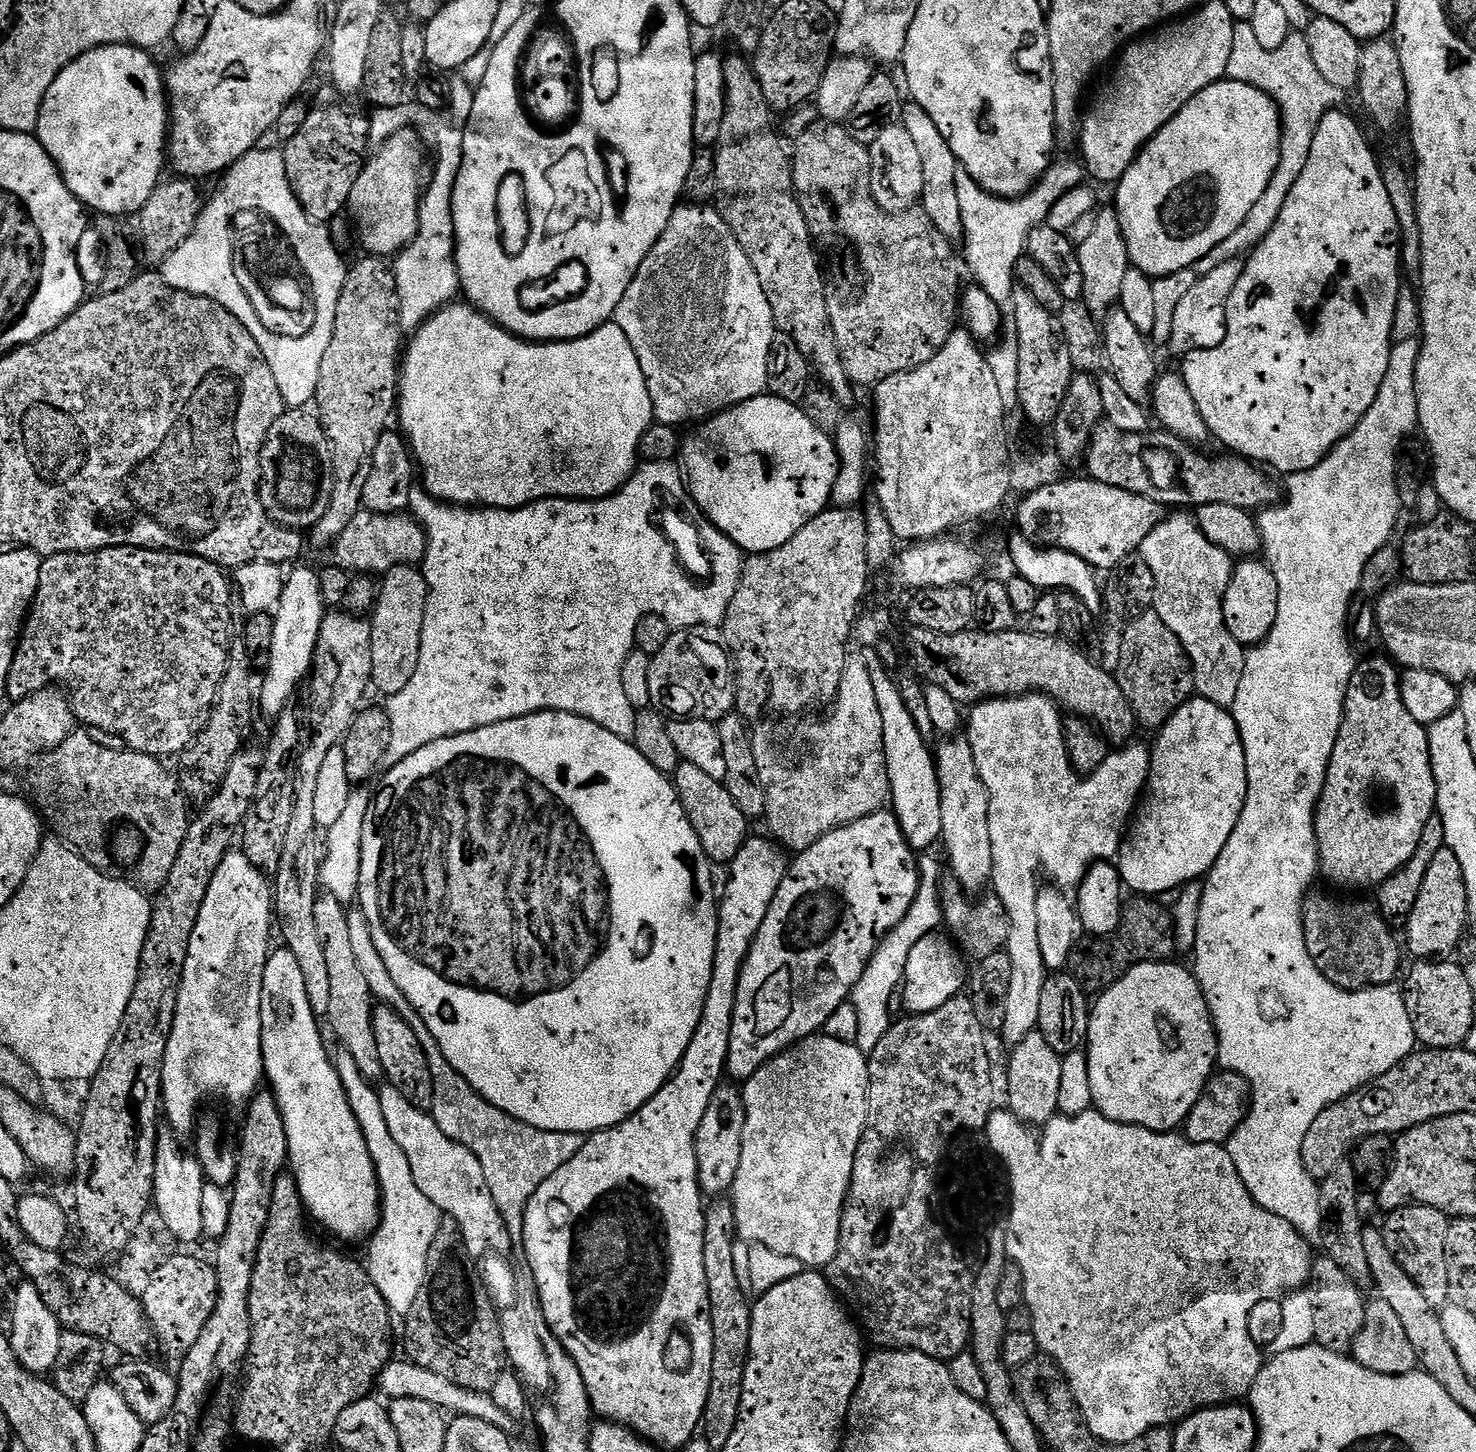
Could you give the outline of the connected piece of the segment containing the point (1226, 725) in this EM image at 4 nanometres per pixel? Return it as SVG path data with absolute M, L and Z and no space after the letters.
M1193 698L1187 700L1174 715L1164 723L1163 728L1155 733L1156 745L1151 745L1152 768L1148 772L1148 787L1146 795L1143 797L1142 803L1139 805L1138 811L1134 816L1134 826L1129 827L1124 840L1120 843L1118 853L1118 867L1120 870L1120 879L1127 891L1132 894L1139 894L1144 898L1156 898L1161 894L1159 892L1172 892L1189 884L1191 880L1200 880L1207 877L1208 871L1214 866L1214 862L1218 858L1218 854L1222 854L1222 850L1226 846L1226 842L1230 842L1230 834L1234 834L1234 826L1238 826L1238 818L1244 809L1246 802L1246 790L1248 783L1246 782L1246 754L1244 747L1240 741L1238 734L1238 726L1234 722L1231 711L1229 709L1218 706L1209 700Z

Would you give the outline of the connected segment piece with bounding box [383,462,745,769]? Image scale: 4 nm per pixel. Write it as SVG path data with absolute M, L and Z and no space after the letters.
M662 462L641 463L620 491L601 500L539 500L524 508L453 506L433 500L420 490L412 493L411 515L424 525L424 531L428 533L428 549L422 561L424 581L428 587L428 605L422 626L418 670L414 678L410 678L410 686L406 686L406 690L389 696L386 700L386 711L390 718L390 746L383 762L385 769L393 768L398 762L410 758L414 750L422 750L422 746L438 742L438 738L457 736L463 732L478 730L482 726L490 726L494 722L506 722L535 712L569 712L594 721L602 726L602 730L610 730L610 734L618 738L631 741L637 709L630 706L626 699L626 690L622 690L622 666L626 666L626 658L634 651L632 645L636 643L638 622L654 615L661 616L674 630L708 630L704 628L711 624L723 625L728 607L740 585L740 575L744 573L745 557L742 549L731 538L722 535L697 504L688 504L692 512L684 512L684 520L688 520L688 524L700 524L700 532L704 532L704 544L708 544L710 554L712 579L697 582L686 568L676 568L676 560L672 560L672 548L668 548L668 544L660 540L665 529L660 525L660 516L656 516L656 504L660 504L660 500L668 504L668 482L660 480L660 472L664 472L665 468Z

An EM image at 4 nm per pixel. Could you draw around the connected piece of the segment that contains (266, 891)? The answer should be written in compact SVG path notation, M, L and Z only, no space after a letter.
M243 850L226 853L210 882L210 890L206 890L194 934L190 934L190 950L182 970L174 1026L166 1042L160 1095L166 1120L168 1116L167 1127L173 1133L191 1133L198 1124L196 1107L211 1096L224 1096L228 1104L247 1105L265 1079L262 974L266 974L266 962L270 955L268 943L272 940L272 932L274 936L274 888L269 877L256 869Z

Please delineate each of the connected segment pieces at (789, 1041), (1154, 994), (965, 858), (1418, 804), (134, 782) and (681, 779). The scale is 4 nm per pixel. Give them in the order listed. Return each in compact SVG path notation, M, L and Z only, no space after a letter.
M891 810L875 812L873 816L862 818L858 822L848 824L845 828L835 828L828 832L821 840L814 842L799 853L797 860L793 859L788 865L786 878L782 878L782 886L778 886L778 894L774 894L774 902L770 902L770 910L766 910L766 922L762 922L762 930L758 930L758 938L754 938L754 946L750 946L750 954L740 971L738 994L734 1006L734 1022L730 1034L730 1050L728 1051L727 1075L733 1081L743 1082L752 1077L767 1060L772 1060L787 1048L797 1044L807 1036L817 1035L823 1029L827 1019L843 1004L849 1003L855 984L863 976L872 955L881 940L893 928L906 918L915 895L918 894L920 874L917 868L917 853L906 842L902 834L902 826L898 822L896 813Z
M1149 962L1136 964L1132 969L1121 975L1120 979L1103 989L1100 997L1095 997L1088 1017L1088 1039L1086 1051L1088 1053L1088 1065L1090 1066L1090 1094L1095 1111L1101 1112L1107 1120L1113 1120L1119 1124L1137 1124L1140 1128L1154 1130L1155 1132L1171 1132L1183 1125L1184 1119L1194 1110L1206 1082L1212 1077L1212 1073L1218 1068L1218 1038L1216 1027L1212 1021L1212 1015L1208 1009L1208 1003L1204 997L1204 991L1196 980L1195 971L1191 967L1183 968L1173 962Z
M948 738L944 745L935 749L936 774L940 783L940 797L942 798L942 848L948 851L948 864L952 867L951 875L959 882L965 893L983 893L992 883L992 867L994 854L990 842L990 802L988 791L978 774L978 766L974 762L974 750L964 738Z
M1380 656L1366 661L1365 664L1364 661L1357 663L1356 673L1352 676L1346 694L1344 717L1338 734L1338 742L1334 742L1334 754L1330 758L1324 789L1320 795L1320 801L1316 804L1316 852L1320 855L1318 868L1323 875L1325 872L1334 883L1341 884L1344 888L1375 889L1386 878L1390 878L1390 874L1394 874L1399 868L1406 866L1406 862L1410 862L1414 850L1418 850L1418 842L1422 838L1422 830L1426 826L1426 822L1430 822L1430 818L1436 812L1436 779L1432 773L1428 729L1425 725L1414 722L1414 718L1410 718L1410 710L1406 710L1406 702L1402 702L1401 673L1398 671L1397 665L1391 659Z
M77 730L70 734L70 738L66 738L66 742L62 742L58 747L51 748L43 756L39 757L31 765L30 771L27 773L28 784L32 787L31 799L34 801L35 807L38 809L43 823L49 829L52 828L57 837L63 843L67 844L72 851L77 852L86 862L90 862L90 866L94 866L94 870L98 870L102 874L112 876L116 880L127 880L129 884L136 885L141 890L158 890L170 878L170 870L174 870L174 858L178 858L178 850L182 850L182 842L188 833L190 823L190 815L188 816L189 801L183 792L180 791L180 782L175 775L172 776L163 768L161 761L155 756L147 756L141 752L131 750L121 750L119 747L107 748L104 744L99 744L95 740L95 735L89 734L87 731Z
M682 762L674 773L674 787L686 810L690 826L694 826L694 834L698 834L698 842L702 842L702 850L716 866L731 865L738 850L742 850L744 841L750 836L748 820L744 817L739 802L732 797L728 786L727 783L710 778L710 774L705 774L700 767L693 764Z

